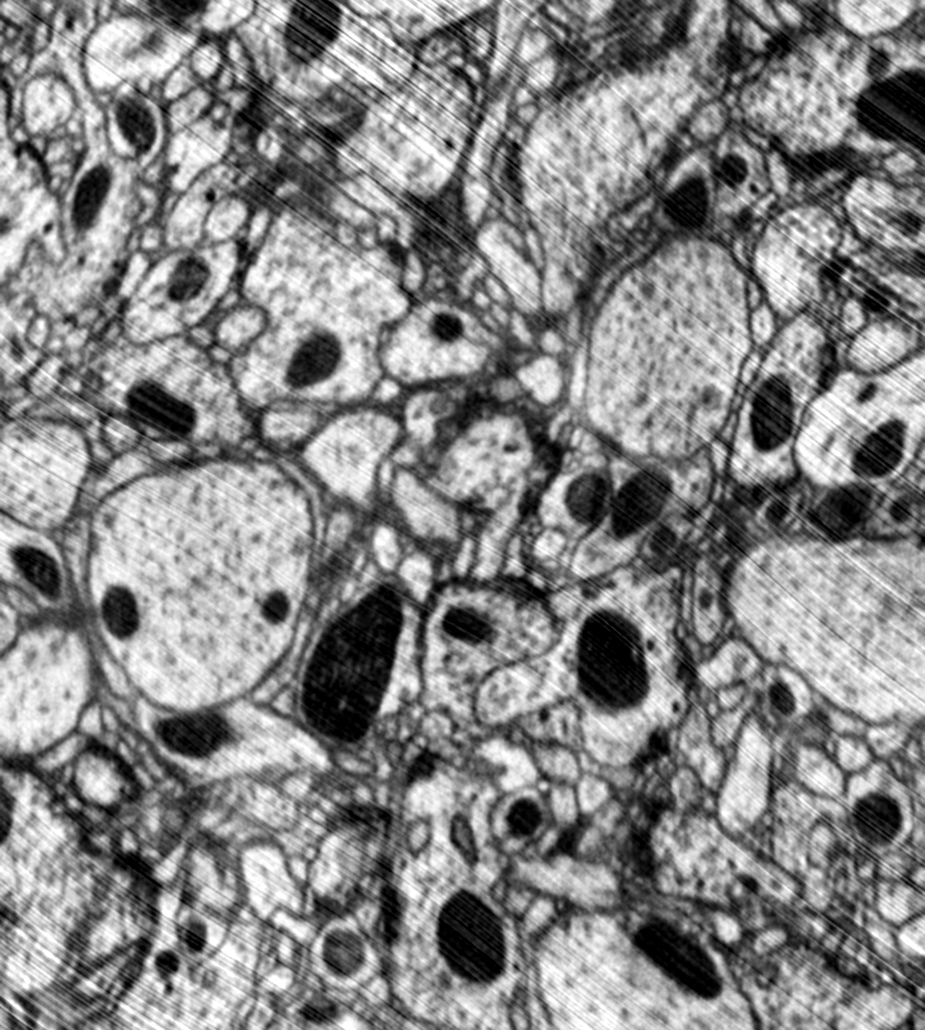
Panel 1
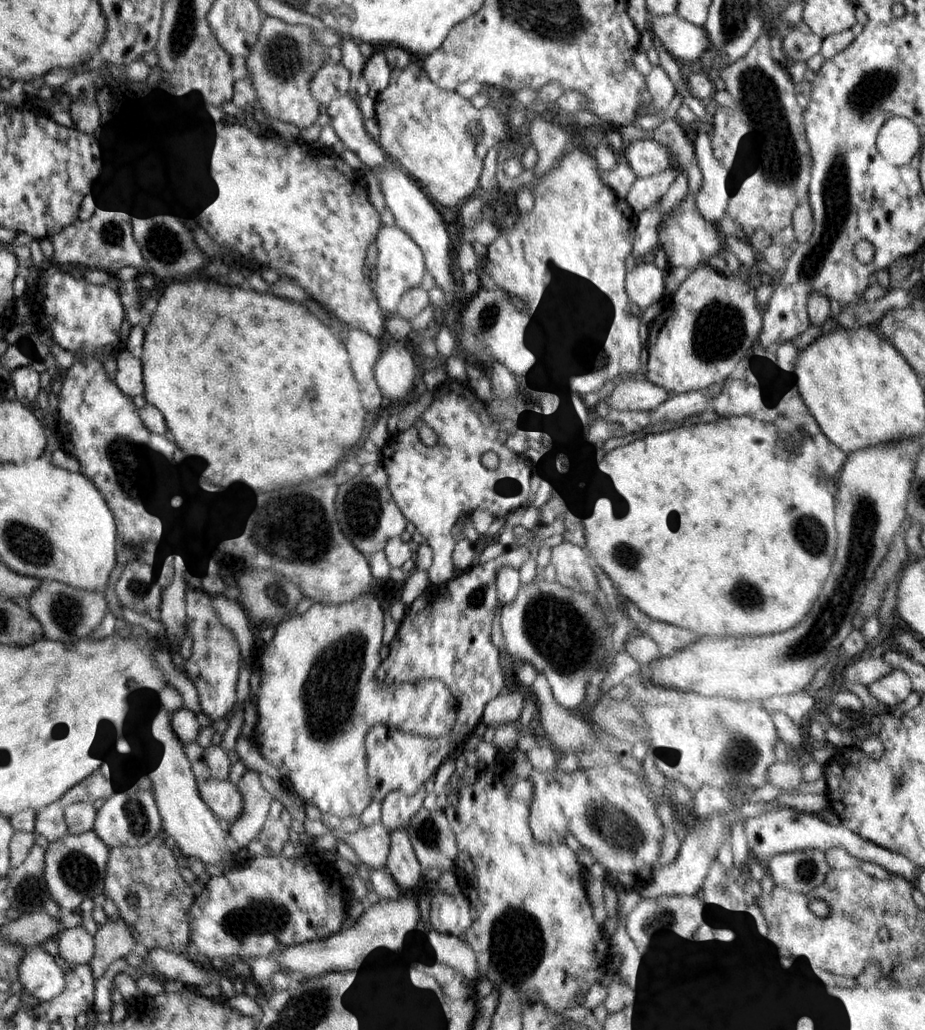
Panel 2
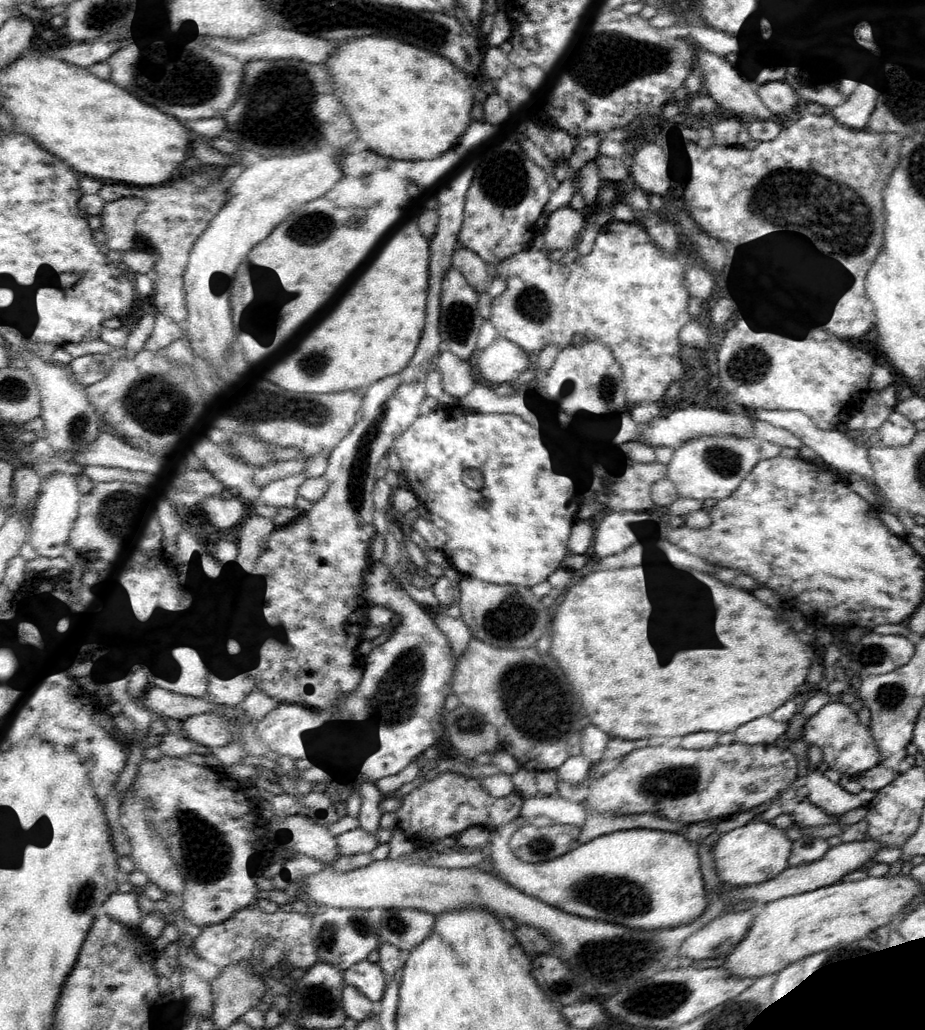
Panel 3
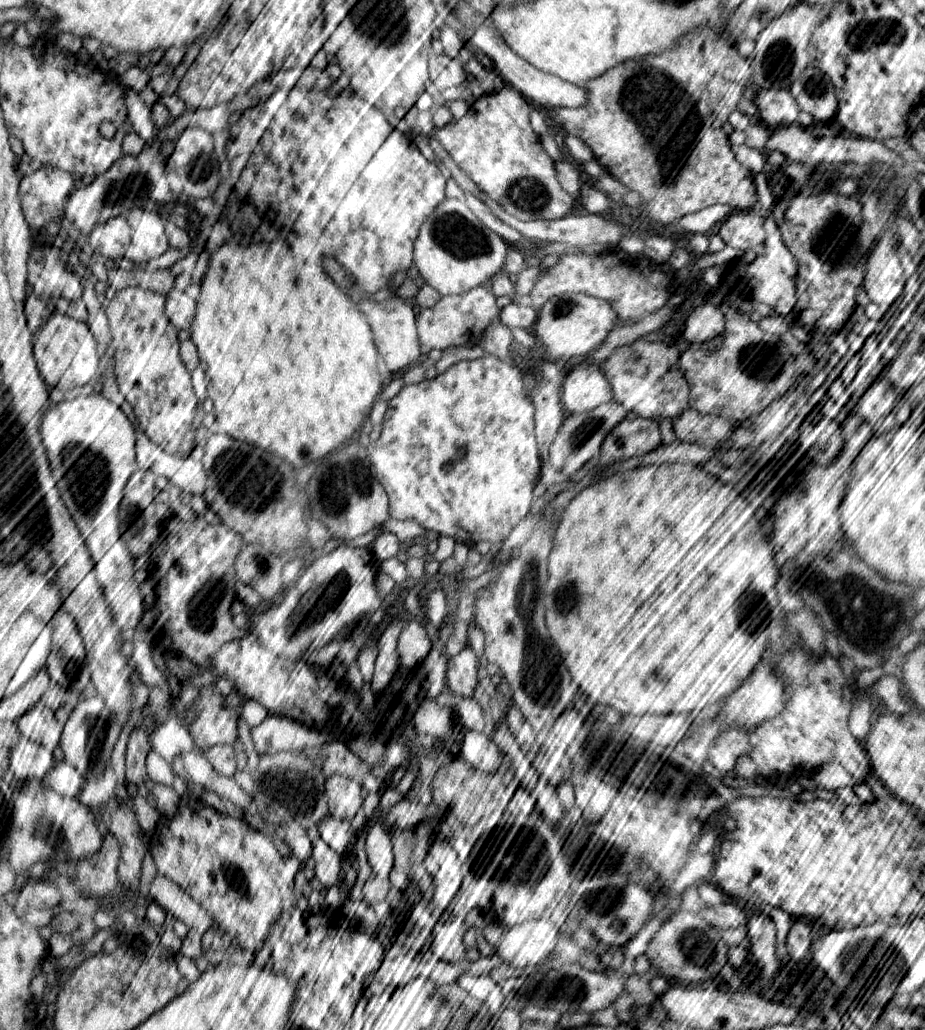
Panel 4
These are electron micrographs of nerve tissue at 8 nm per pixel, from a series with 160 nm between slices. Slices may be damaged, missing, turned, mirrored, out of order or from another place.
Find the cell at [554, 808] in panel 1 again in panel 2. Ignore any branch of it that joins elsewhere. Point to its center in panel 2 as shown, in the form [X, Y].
[401, 865]

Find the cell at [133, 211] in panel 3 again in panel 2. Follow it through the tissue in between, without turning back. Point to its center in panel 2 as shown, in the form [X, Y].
[891, 691]

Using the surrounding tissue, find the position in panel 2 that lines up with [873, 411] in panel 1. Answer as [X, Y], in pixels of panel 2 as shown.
[29, 499]

